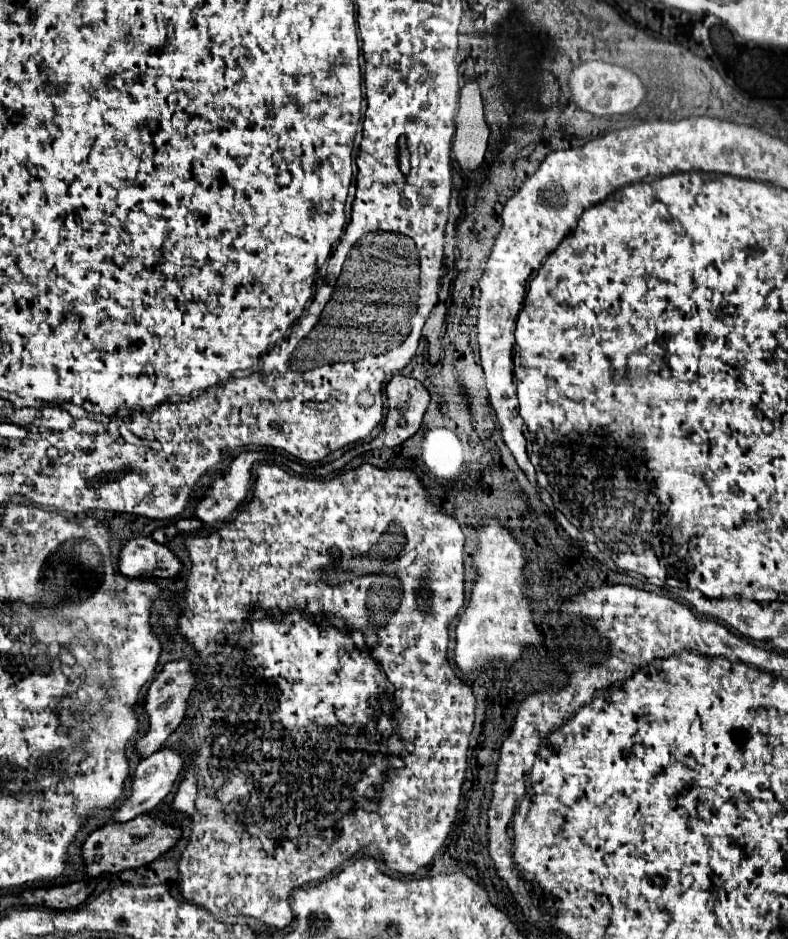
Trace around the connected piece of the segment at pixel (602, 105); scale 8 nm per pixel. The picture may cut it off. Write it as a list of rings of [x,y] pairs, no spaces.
[[[588,59],[576,65],[568,77],[568,87],[570,87],[570,95],[576,107],[596,117],[612,117],[612,115],[630,113],[646,97],[646,89],[642,81],[632,71],[612,65],[604,59]]]

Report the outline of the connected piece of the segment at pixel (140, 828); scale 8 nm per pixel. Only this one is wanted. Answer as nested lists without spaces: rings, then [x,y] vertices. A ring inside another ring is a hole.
[[[140,815],[126,823],[112,823],[104,825],[96,831],[92,831],[84,843],[82,843],[82,861],[86,865],[84,873],[86,879],[96,879],[104,873],[120,873],[126,869],[136,869],[142,865],[152,863],[156,857],[166,853],[180,837],[178,827],[170,827],[164,821],[148,815]],[[134,837],[140,837],[140,841],[134,843]]]

